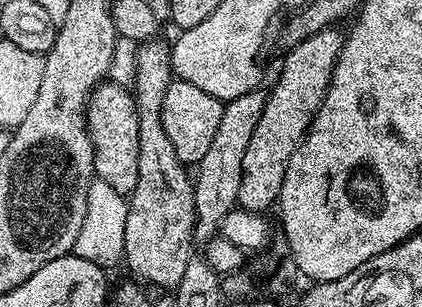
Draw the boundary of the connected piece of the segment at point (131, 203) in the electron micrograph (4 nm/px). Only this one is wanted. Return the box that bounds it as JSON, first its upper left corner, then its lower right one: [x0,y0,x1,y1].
[123,39,196,291]

